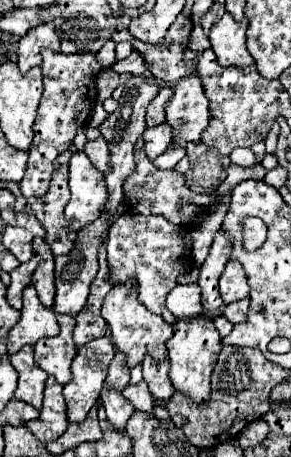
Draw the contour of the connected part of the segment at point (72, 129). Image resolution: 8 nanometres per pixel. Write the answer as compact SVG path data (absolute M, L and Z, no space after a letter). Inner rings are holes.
M52 49L42 51L42 77L44 77L44 93L40 99L38 115L34 121L34 141L28 149L28 167L20 181L20 189L24 197L42 197L48 193L54 161L60 153L64 153L74 141L78 129L86 125L92 117L92 109L96 103L96 75L102 71L102 65L96 61L94 53L82 55L64 55Z

